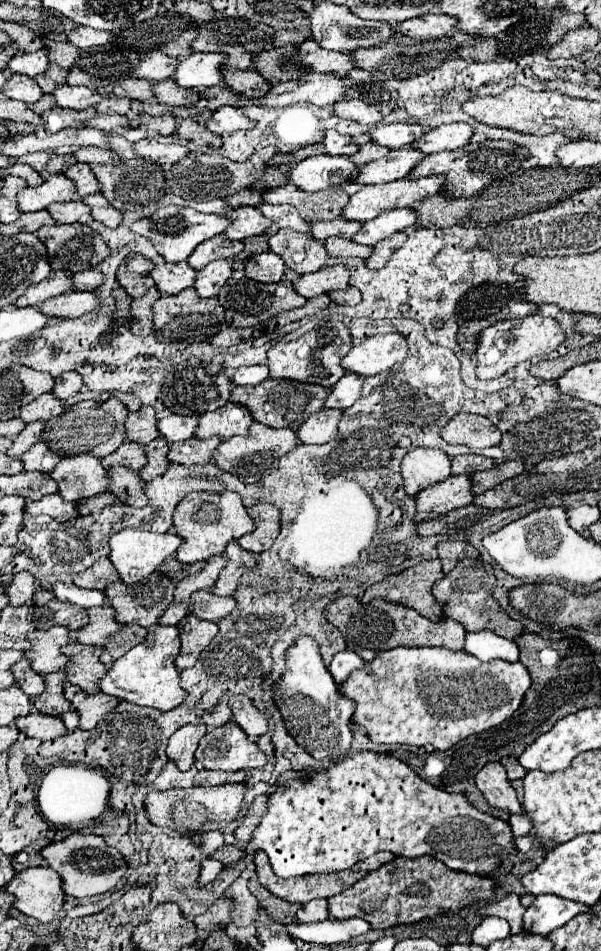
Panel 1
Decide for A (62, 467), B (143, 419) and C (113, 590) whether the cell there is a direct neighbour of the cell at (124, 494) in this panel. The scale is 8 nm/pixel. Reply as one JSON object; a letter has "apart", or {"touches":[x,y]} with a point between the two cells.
{"A":{"touches":[108,480]},"B":"apart","C":"apart"}

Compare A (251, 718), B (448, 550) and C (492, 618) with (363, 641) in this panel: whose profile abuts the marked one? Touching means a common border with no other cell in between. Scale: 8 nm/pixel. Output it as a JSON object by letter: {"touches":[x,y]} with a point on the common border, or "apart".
{"A":"apart","B":"apart","C":{"touches":[450,619]}}

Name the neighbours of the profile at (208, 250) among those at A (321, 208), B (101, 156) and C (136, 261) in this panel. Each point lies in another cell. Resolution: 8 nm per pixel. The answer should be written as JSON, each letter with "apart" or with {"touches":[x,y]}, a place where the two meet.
{"A":"apart","B":"apart","C":"apart"}

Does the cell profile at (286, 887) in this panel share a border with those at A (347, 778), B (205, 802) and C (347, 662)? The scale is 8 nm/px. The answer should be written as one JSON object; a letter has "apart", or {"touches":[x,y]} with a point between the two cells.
{"A":{"touches":[318,873]},"B":"apart","C":"apart"}

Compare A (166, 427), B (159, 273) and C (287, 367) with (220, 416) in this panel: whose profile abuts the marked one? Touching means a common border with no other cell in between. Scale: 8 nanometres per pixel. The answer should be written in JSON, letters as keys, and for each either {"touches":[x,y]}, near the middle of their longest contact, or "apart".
{"A":{"touches":[195,427]},"B":"apart","C":"apart"}

